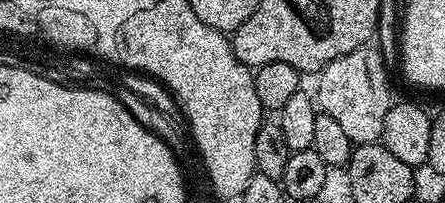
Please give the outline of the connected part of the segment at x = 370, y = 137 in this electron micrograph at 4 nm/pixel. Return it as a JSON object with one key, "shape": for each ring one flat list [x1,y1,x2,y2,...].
{"shape":[[362,47,335,59,316,78,315,104,318,110,336,119,354,146,380,142,383,119,387,119,391,104,388,72,390,70,376,48]]}

